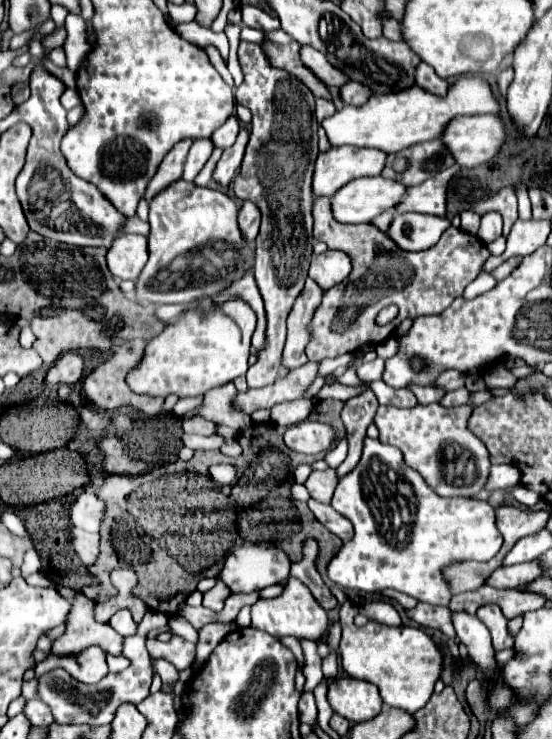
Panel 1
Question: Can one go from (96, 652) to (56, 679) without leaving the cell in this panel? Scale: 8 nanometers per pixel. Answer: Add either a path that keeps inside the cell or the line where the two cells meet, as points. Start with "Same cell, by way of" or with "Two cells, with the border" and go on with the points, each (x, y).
Two cells, with the border (42, 674), (54, 670), (54, 668), (63, 668), (78, 682), (95, 684), (109, 673)

